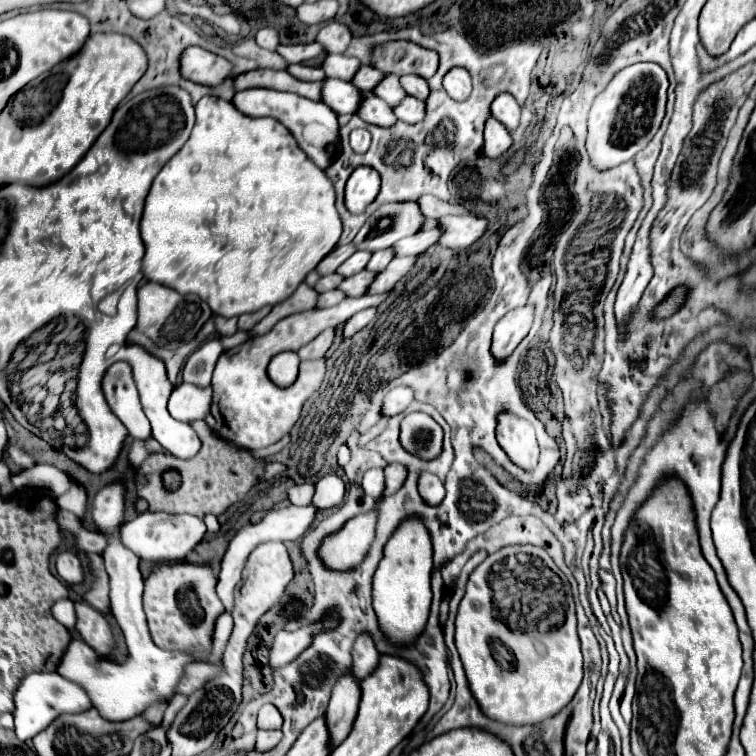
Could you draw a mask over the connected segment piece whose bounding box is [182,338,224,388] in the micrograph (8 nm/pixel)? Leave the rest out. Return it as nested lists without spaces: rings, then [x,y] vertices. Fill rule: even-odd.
[[[218,338],[214,340],[208,340],[204,342],[186,362],[184,366],[184,382],[190,382],[194,386],[200,386],[200,388],[206,388],[210,386],[210,376],[212,376],[212,370],[216,366],[216,360],[218,356],[224,352],[222,344]]]

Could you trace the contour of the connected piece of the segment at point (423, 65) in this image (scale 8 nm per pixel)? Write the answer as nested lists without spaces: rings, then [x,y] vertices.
[[[396,40],[376,44],[370,52],[370,66],[398,76],[418,74],[428,80],[438,68],[438,54],[410,40]]]

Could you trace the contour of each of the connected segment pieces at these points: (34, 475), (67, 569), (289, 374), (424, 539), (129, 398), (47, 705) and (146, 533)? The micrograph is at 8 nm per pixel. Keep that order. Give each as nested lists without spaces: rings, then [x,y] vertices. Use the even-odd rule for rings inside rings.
[[[34,464],[32,468],[12,474],[10,482],[16,490],[42,488],[54,496],[62,496],[62,492],[68,492],[72,486],[72,480],[62,470],[56,466],[50,466],[50,464]]]
[[[70,550],[58,554],[56,570],[58,570],[58,576],[66,584],[80,584],[84,580],[84,568],[82,568],[78,556],[74,552],[70,552]]]
[[[282,352],[270,360],[268,376],[270,380],[276,380],[278,386],[290,386],[298,376],[298,364],[300,358],[296,352]]]
[[[408,516],[398,524],[384,546],[384,558],[374,574],[374,610],[382,632],[392,644],[410,644],[424,630],[430,610],[430,576],[432,576],[432,540],[428,528],[416,518]]]
[[[116,362],[106,370],[102,390],[108,400],[108,406],[122,420],[129,436],[146,440],[151,437],[151,426],[143,412],[132,376],[132,368],[128,363]]]
[[[32,672],[20,682],[20,686],[16,690],[16,710],[14,710],[16,736],[22,742],[26,742],[26,740],[34,738],[38,732],[42,732],[56,716],[84,712],[90,706],[92,706],[90,698],[86,696],[86,690],[80,684],[74,684],[72,680],[60,676],[58,672]],[[46,688],[48,688],[48,694],[46,694]]]
[[[144,512],[122,526],[122,544],[150,562],[176,562],[202,540],[206,526],[202,518],[192,514],[168,514],[168,512]]]

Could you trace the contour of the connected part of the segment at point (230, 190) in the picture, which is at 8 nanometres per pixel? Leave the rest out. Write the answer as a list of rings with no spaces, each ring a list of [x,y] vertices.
[[[204,96],[196,104],[196,124],[194,124],[192,136],[182,146],[182,150],[166,162],[166,166],[154,178],[152,188],[146,196],[146,206],[144,206],[142,222],[140,222],[142,240],[146,246],[146,256],[142,260],[144,278],[150,282],[168,286],[180,294],[196,294],[212,308],[214,314],[226,316],[226,318],[256,312],[264,306],[276,306],[284,302],[290,294],[294,294],[298,284],[304,282],[306,274],[312,272],[320,264],[320,260],[328,256],[332,248],[338,244],[342,236],[342,220],[334,202],[336,202],[334,184],[330,184],[330,178],[326,176],[324,170],[320,170],[316,164],[310,162],[310,158],[300,150],[298,142],[294,140],[294,136],[288,132],[288,128],[282,122],[272,120],[272,118],[252,118],[238,112],[238,108],[234,108],[234,104],[228,100],[222,100],[216,96]]]

